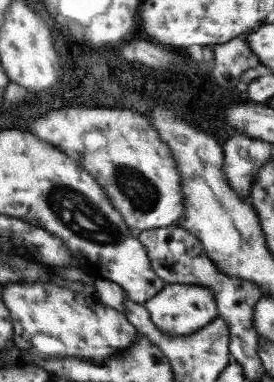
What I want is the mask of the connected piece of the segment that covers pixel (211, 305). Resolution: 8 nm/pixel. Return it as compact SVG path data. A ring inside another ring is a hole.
M168 284L165 289L149 299L145 308L151 313L154 323L166 335L193 335L209 326L219 317L218 299L210 287L191 284Z

